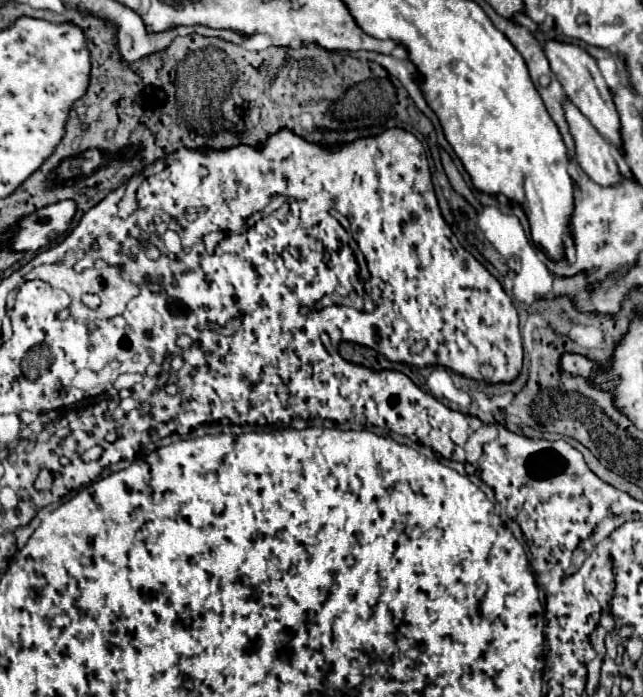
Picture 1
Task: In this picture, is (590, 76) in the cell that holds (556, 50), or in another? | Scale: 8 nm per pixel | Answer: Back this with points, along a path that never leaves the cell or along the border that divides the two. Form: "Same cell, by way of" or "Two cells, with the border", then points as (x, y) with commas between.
Same cell, by way of (573, 63)

